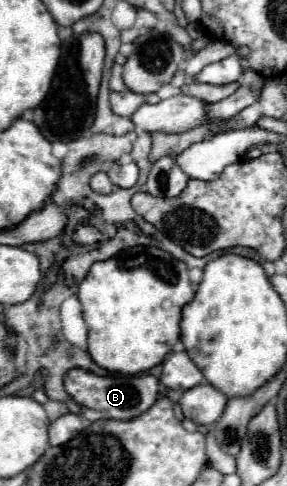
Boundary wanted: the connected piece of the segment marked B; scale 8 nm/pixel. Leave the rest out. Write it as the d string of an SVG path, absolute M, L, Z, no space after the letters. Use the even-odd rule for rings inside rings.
M72 369L64 377L64 387L70 397L80 405L82 415L88 421L98 419L118 419L128 421L146 413L158 399L158 379L152 375L116 375L116 377L98 377L82 369Z

